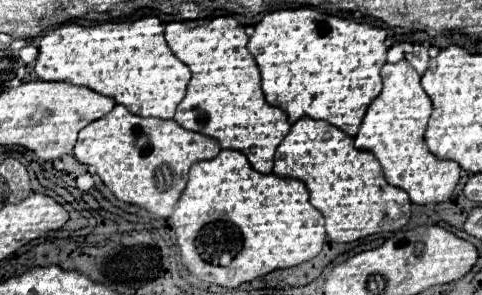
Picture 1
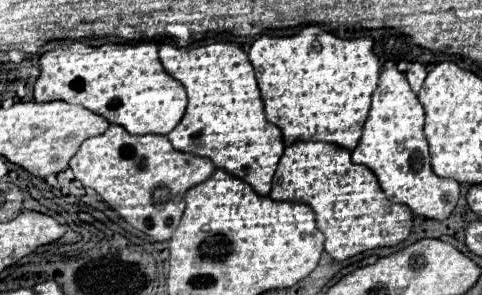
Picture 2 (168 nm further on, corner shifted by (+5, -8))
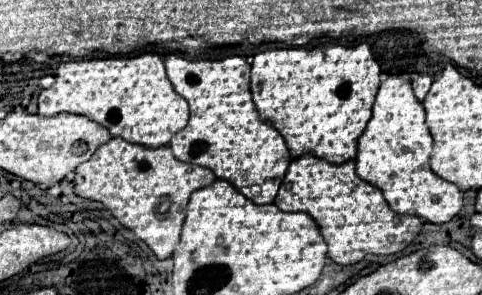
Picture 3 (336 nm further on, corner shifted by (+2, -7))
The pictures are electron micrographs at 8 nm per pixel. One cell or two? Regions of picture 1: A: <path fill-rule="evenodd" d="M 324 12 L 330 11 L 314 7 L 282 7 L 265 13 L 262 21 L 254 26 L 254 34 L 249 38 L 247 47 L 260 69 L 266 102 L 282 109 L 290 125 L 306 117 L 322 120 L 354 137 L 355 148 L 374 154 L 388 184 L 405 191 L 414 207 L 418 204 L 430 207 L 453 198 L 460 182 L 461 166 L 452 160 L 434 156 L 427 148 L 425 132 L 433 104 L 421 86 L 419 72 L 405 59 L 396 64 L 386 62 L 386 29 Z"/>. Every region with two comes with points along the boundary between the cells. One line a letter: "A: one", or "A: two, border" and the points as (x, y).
A: two, border (387, 63), (380, 71), (382, 87), (366, 108), (355, 137)

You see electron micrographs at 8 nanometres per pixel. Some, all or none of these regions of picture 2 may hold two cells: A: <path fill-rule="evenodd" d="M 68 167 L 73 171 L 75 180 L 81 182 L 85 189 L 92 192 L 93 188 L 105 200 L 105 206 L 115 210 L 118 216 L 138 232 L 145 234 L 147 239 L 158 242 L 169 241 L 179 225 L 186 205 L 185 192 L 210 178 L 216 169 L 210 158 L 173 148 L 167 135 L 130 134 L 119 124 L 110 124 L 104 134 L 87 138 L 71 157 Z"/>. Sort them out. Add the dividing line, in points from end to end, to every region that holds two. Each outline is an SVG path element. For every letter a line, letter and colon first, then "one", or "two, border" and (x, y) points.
A: one

